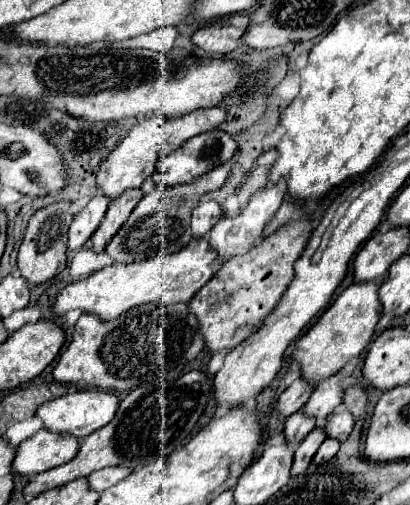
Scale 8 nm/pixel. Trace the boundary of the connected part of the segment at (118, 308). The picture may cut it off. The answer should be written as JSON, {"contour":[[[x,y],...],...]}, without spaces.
{"contour":[[[200,238],[200,240],[192,240],[184,250],[176,254],[160,254],[154,256],[152,260],[136,262],[136,264],[110,264],[90,274],[84,280],[64,286],[54,296],[50,310],[56,316],[64,316],[70,310],[78,308],[84,314],[94,314],[100,320],[108,322],[128,312],[128,308],[136,308],[148,302],[160,302],[160,304],[188,302],[212,278],[214,260],[216,254],[210,250],[208,242]]]}

